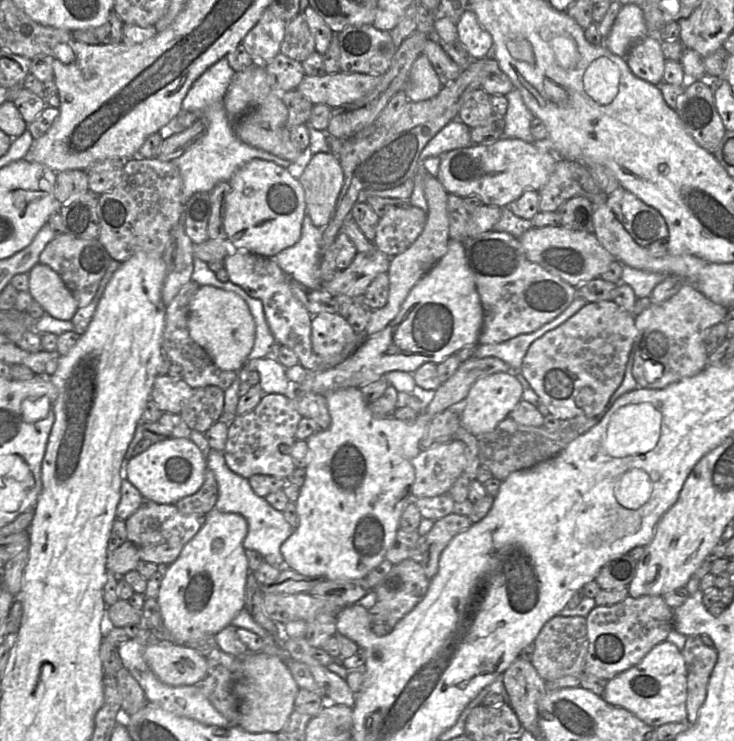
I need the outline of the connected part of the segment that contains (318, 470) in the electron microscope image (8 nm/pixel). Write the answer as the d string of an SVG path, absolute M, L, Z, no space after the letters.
M471 357L464 362L461 362L456 372L447 381L441 383L441 385L435 390L435 394L428 406L417 415L414 421L377 418L369 409L368 402L366 402L363 398L360 388L357 387L338 389L327 393L325 397L327 399L328 410L331 416L331 424L328 429L318 430L305 440L310 452L310 462L305 468L305 481L300 487L299 497L295 502L297 512L297 527L294 533L289 538L287 538L280 547L282 557L287 563L289 569L303 576L324 580L352 580L366 577L370 570L378 566L385 559L386 552L392 546L395 540L396 532L399 528L401 514L408 503L414 499L411 493L412 485L415 480L415 470L412 465L412 459L415 458L420 452L420 440L424 436L430 421L436 415L449 407L460 407L476 380L497 372L508 371L510 371L510 366L497 357Z

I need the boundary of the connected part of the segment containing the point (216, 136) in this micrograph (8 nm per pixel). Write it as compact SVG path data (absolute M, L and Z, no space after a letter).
M227 56L209 67L190 87L183 102L183 112L200 114L205 121L203 135L193 143L181 156L171 160L180 171L183 187L181 201L186 205L196 192L210 192L216 184L230 181L232 176L250 160L259 158L272 161L297 175L297 164L285 160L270 152L252 147L242 142L235 134L233 124L227 117L223 106L223 97L230 85L235 71L231 68Z

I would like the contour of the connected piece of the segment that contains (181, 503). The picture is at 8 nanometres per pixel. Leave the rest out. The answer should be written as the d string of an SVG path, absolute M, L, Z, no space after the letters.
M207 468L202 486L194 494L178 500L175 505L184 515L206 514L215 508L218 499L218 486L214 473Z

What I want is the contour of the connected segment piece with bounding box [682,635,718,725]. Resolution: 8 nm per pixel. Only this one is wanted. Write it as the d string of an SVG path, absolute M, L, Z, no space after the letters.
M700 635L687 636L682 655L687 674L687 722L692 725L697 721L702 707L707 686L718 659L717 650L706 646Z

